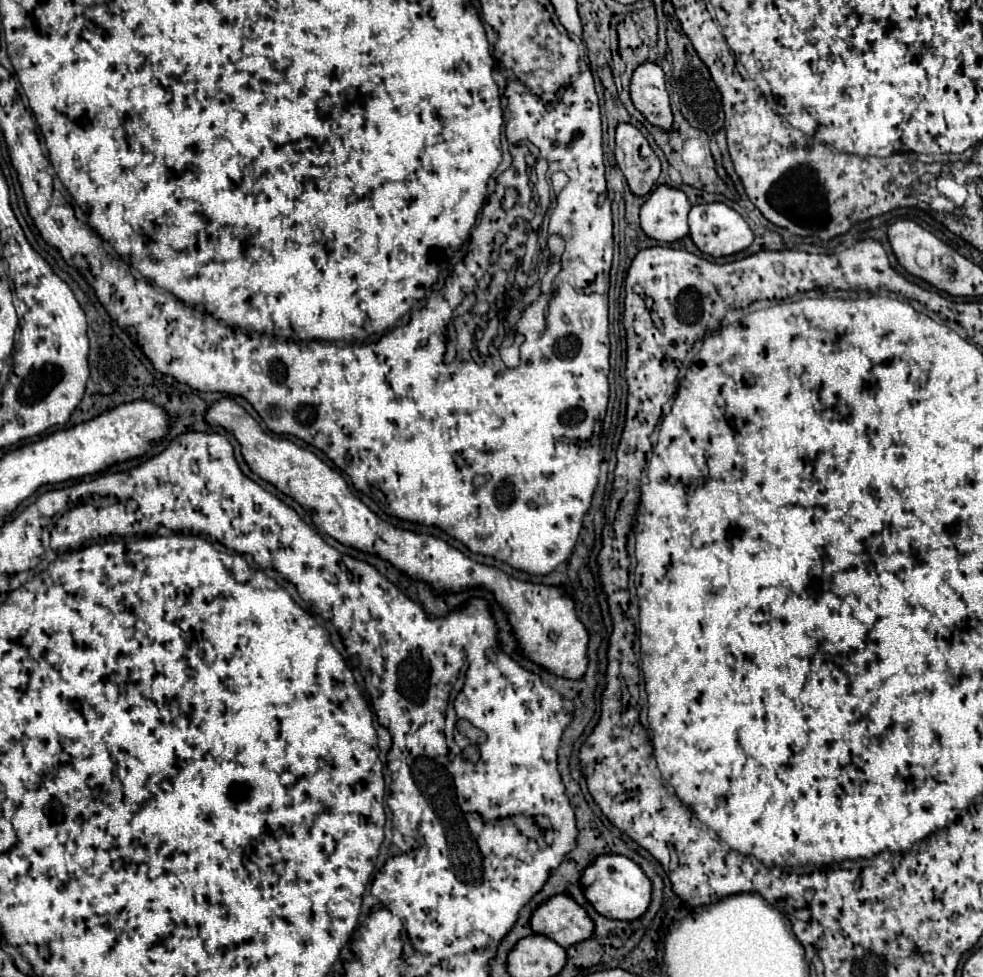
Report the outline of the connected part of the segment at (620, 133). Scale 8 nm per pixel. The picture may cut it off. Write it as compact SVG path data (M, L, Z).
M628 122L616 126L616 162L636 196L646 196L660 176L660 160L644 134Z

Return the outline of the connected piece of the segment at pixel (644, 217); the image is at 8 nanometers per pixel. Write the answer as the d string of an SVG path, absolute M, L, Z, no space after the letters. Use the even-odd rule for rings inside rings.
M660 184L648 194L640 208L640 226L658 242L674 242L688 236L688 196L672 186Z

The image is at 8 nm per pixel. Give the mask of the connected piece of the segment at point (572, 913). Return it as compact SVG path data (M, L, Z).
M556 894L556 898L548 898L548 902L542 902L532 912L530 928L536 934L542 934L542 936L554 940L562 948L568 948L568 946L572 946L576 942L582 942L582 940L590 938L592 932L594 932L594 924L590 920L590 916L586 914L586 910L582 906L578 906L576 902L572 902L572 898L568 898L566 894Z

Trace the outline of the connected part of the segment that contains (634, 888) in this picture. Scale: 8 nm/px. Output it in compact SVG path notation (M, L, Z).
M604 854L584 870L584 896L592 908L612 920L636 920L650 904L652 884L636 862L620 854Z

